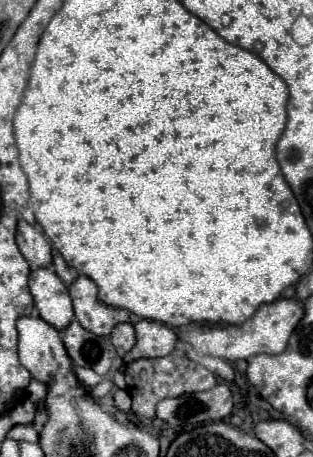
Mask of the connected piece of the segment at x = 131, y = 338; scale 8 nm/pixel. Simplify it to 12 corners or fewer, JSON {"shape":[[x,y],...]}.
{"shape":[[118,324],[112,330],[112,344],[120,356],[136,344],[132,324]]}

